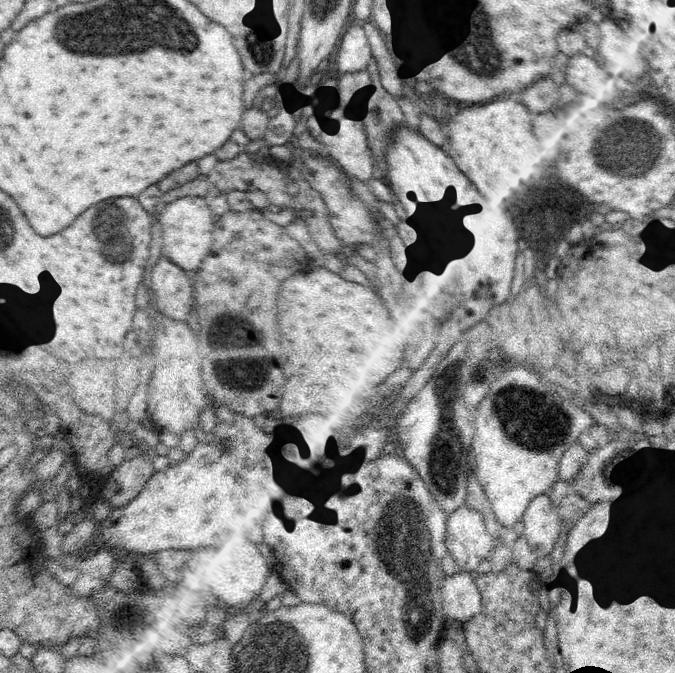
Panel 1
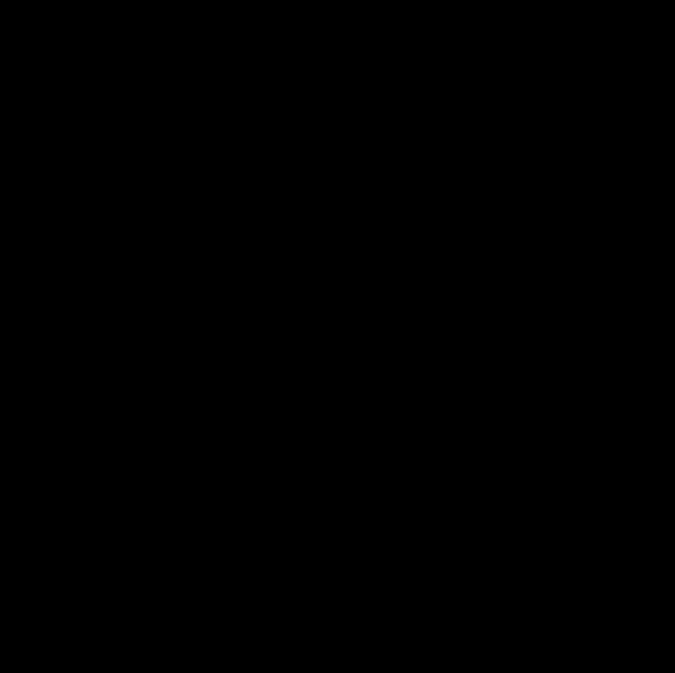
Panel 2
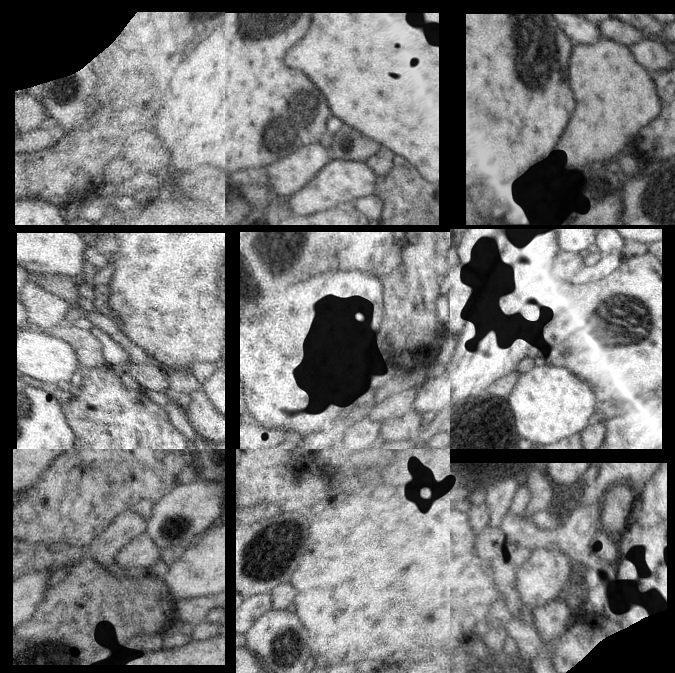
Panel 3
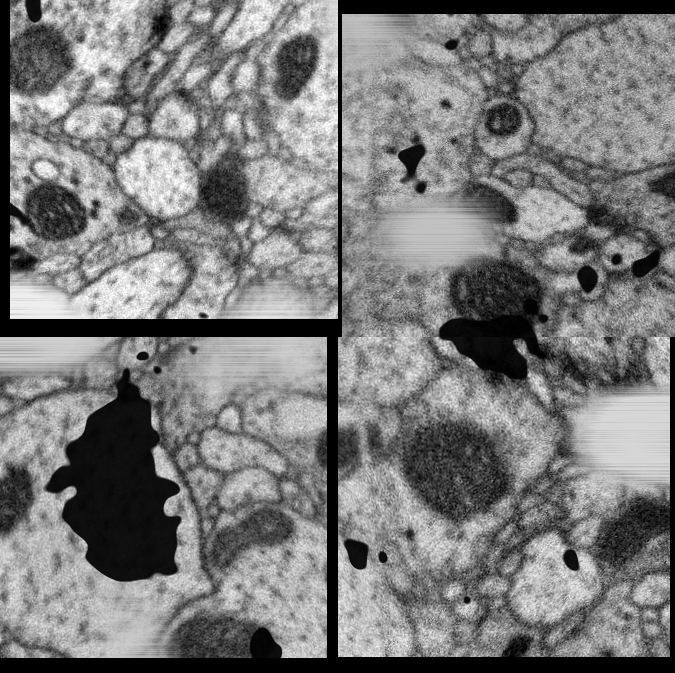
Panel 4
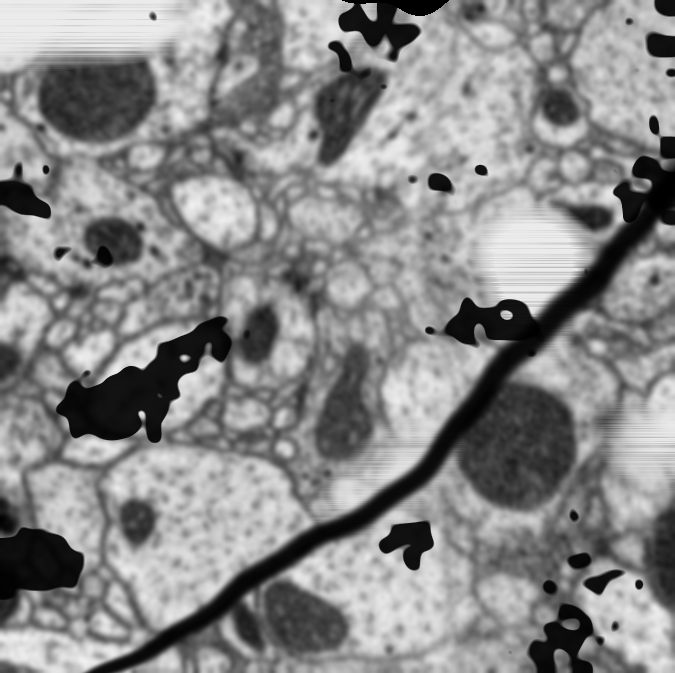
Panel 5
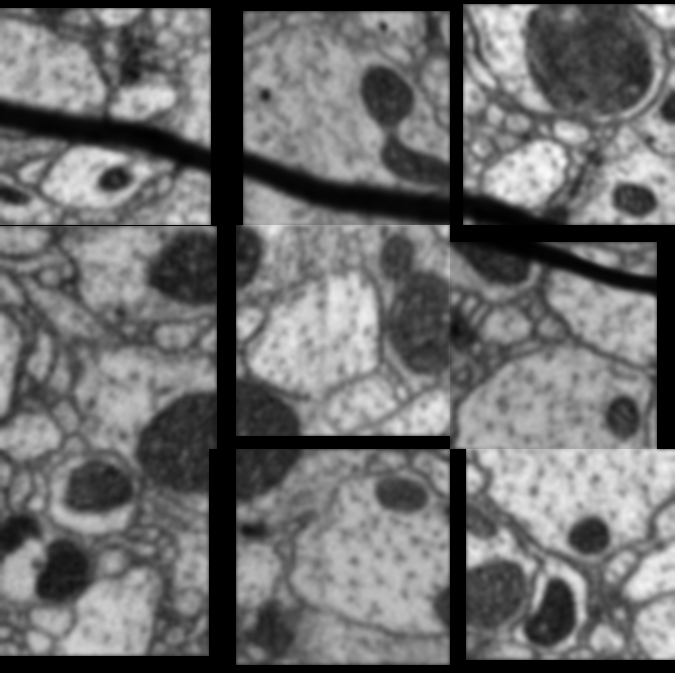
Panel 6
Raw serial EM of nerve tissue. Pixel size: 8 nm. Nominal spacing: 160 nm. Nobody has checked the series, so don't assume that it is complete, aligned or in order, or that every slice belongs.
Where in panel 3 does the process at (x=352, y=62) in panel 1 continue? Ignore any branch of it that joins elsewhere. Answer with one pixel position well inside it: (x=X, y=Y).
(x=573, y=235)

